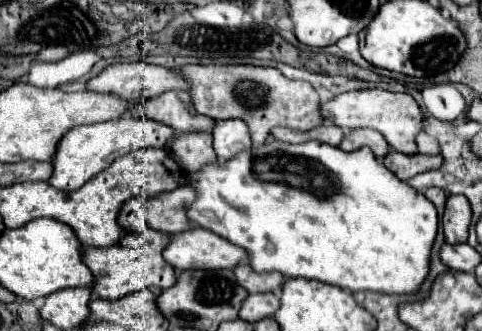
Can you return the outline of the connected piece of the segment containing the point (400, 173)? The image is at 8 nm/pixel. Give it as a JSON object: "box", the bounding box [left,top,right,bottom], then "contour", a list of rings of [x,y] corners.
{"box":[385,151,443,181],"contour":[[[391,151],[385,157],[387,169],[391,169],[401,181],[407,181],[419,173],[439,169],[443,165],[443,155],[403,155]]]}

